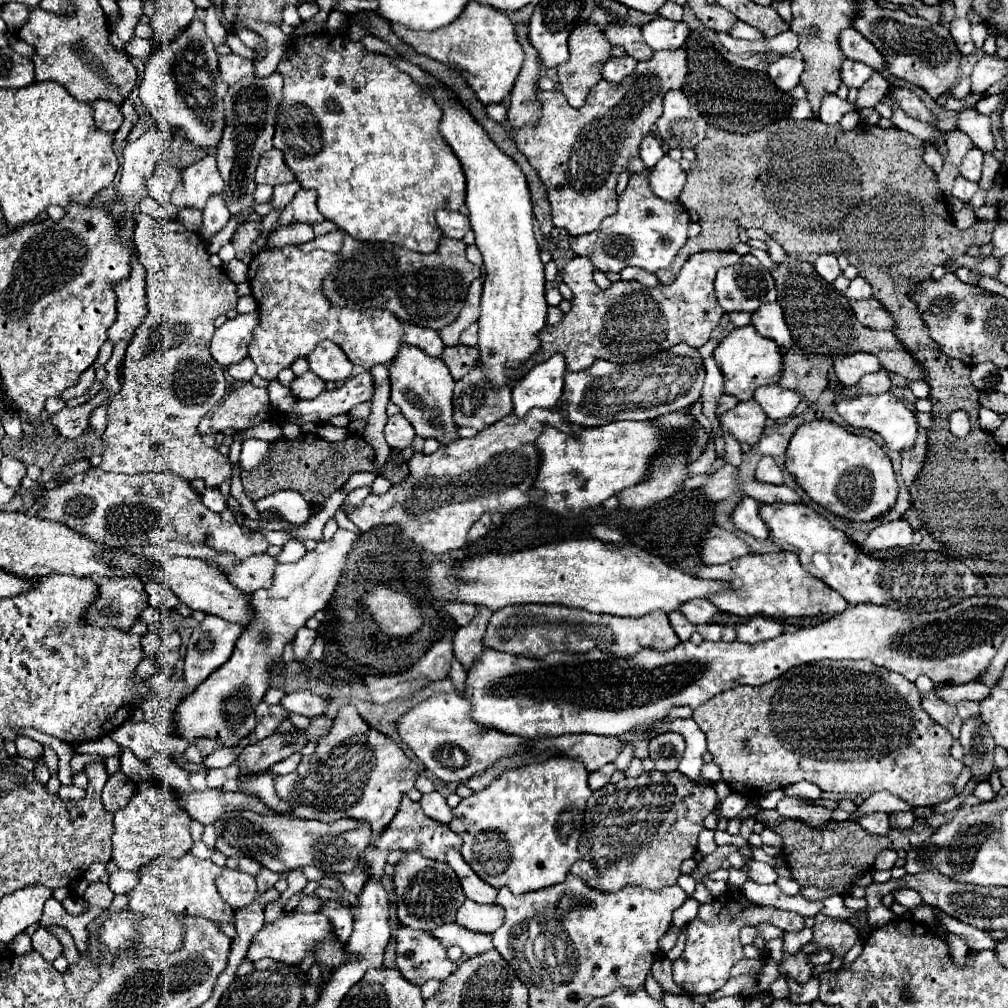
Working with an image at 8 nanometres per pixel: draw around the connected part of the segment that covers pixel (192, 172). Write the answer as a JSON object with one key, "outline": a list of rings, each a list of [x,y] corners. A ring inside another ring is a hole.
{"outline":[[[206,154],[198,162],[190,164],[184,174],[182,174],[182,184],[174,188],[172,194],[172,204],[182,208],[182,206],[194,206],[194,208],[204,208],[206,198],[210,194],[222,192],[224,180],[220,180],[218,164],[214,154]]]}

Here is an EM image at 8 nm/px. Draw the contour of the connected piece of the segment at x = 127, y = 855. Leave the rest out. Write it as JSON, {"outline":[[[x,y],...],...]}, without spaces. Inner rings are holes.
{"outline":[[[138,784],[138,792],[126,804],[126,808],[122,808],[122,816],[114,814],[112,860],[120,870],[136,870],[158,856],[180,858],[192,846],[190,822],[192,818],[188,816],[188,812],[184,812],[184,808],[178,806],[176,792],[168,784]]]}

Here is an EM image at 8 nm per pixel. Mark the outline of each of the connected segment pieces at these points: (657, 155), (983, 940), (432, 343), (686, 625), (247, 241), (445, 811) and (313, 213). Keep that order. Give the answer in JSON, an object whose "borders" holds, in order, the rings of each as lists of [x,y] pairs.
{"borders":[[[[648,134],[648,136],[642,140],[642,144],[640,144],[640,158],[642,158],[642,162],[644,162],[648,168],[652,168],[652,166],[656,166],[656,162],[658,162],[662,156],[664,156],[664,148],[660,146],[660,142],[656,140],[654,134]]],[[[944,916],[942,924],[948,928],[948,932],[962,936],[970,950],[994,950],[996,948],[998,940],[992,934],[984,932],[984,930],[972,928],[972,926],[968,926],[968,924],[952,918],[952,916]]],[[[400,322],[402,328],[404,328],[404,344],[412,344],[412,346],[418,346],[422,348],[428,356],[436,356],[440,358],[442,352],[444,352],[444,342],[440,340],[438,336],[438,330],[432,330],[432,328],[420,328],[420,326],[410,326],[410,324],[404,324]]],[[[676,610],[676,612],[668,614],[668,618],[670,618],[670,624],[672,624],[672,628],[674,628],[674,632],[678,634],[680,640],[688,640],[690,634],[696,632],[696,626],[692,622],[688,622],[688,618],[682,612]]],[[[246,222],[236,230],[236,234],[232,238],[232,246],[236,250],[238,260],[242,258],[242,254],[250,254],[250,244],[258,238],[260,232],[262,232],[262,224],[258,224],[258,222]]],[[[430,792],[430,794],[422,794],[420,806],[424,808],[426,816],[430,816],[436,822],[448,824],[452,820],[452,810],[446,804],[446,798],[440,792]]],[[[300,190],[294,200],[284,208],[282,216],[279,217],[278,222],[272,226],[269,233],[276,230],[282,225],[292,224],[292,222],[322,222],[324,216],[318,212],[316,206],[316,190]]]]}

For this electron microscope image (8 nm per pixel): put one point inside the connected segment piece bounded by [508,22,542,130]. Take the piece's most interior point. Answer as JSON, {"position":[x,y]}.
{"position":[524,107]}

